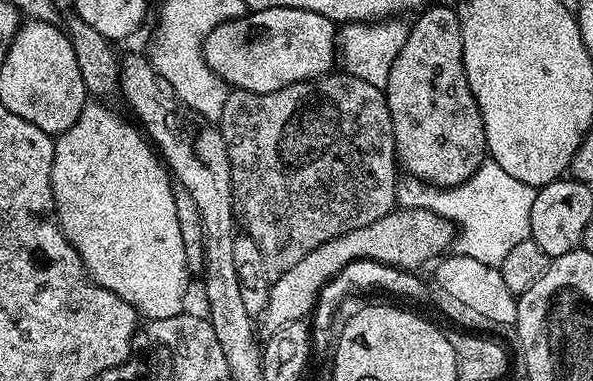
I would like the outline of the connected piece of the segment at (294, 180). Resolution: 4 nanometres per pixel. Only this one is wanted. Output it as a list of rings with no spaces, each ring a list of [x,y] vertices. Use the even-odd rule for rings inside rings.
[[[330,72],[324,74],[322,78],[312,78],[306,82],[296,82],[287,88],[279,88],[275,92],[260,94],[250,90],[230,89],[227,96],[227,104],[223,104],[223,116],[219,123],[219,129],[223,140],[227,144],[227,156],[231,164],[231,180],[233,181],[233,205],[235,213],[239,219],[239,226],[244,233],[248,234],[255,244],[259,244],[259,252],[263,252],[263,260],[267,264],[270,275],[276,276],[287,272],[307,252],[313,250],[313,244],[317,243],[317,238],[313,238],[313,188],[319,190],[319,186],[329,178],[329,172],[345,172],[347,164],[353,164],[353,160],[361,160],[361,154],[369,156],[371,148],[383,148],[385,156],[389,156],[389,138],[393,135],[393,125],[391,124],[391,112],[387,108],[385,91],[375,84],[367,84],[367,80],[359,80],[348,72]],[[333,150],[339,150],[339,164],[333,164]]]

